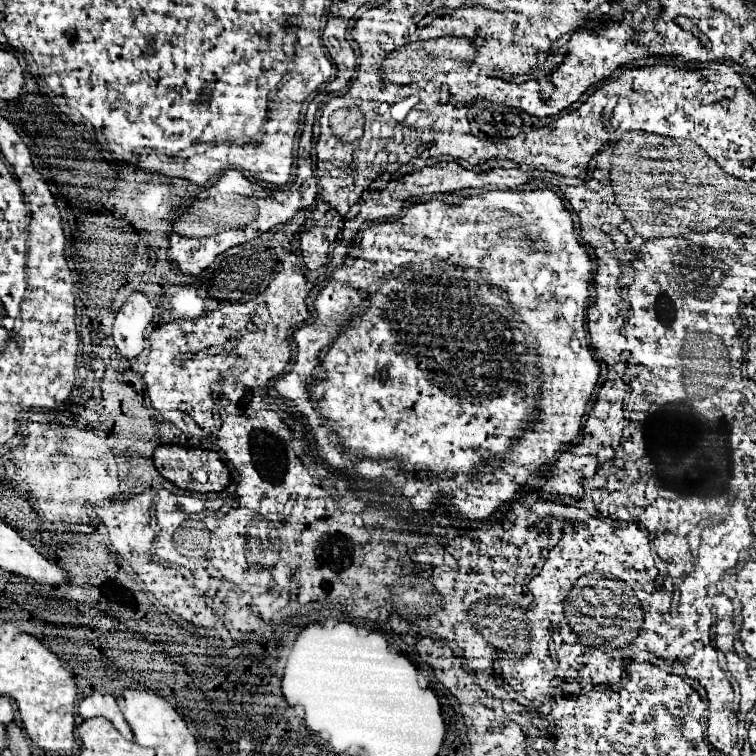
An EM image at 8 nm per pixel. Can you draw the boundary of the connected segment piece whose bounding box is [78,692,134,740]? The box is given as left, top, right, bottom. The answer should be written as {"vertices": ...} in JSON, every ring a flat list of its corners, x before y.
{"vertices":[[96,692,96,694,84,698,84,700,78,704,78,714,80,714,82,718,104,716,104,718,108,718,108,720,116,726,116,730,122,732,122,736,124,736,126,740,134,740,132,728,130,728,128,722,124,720,122,710,120,710,120,706,118,706,118,702,116,702,114,696,108,696,108,694,102,696,102,694]]}

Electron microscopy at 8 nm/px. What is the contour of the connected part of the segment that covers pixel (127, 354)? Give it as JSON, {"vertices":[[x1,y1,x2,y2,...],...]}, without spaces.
{"vertices":[[132,294,128,298,128,302,122,306,122,314,118,316,116,324,114,324,114,340,116,340,116,346,120,348,120,354,124,358,136,358,142,350,144,350,144,344,146,344,146,334,148,334,148,326,154,322,154,308,152,304,146,300,144,294]]}

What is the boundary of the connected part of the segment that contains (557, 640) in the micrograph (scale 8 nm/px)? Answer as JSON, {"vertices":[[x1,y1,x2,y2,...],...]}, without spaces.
{"vertices":[[562,625,562,640,557,632,553,633,552,639,560,663,569,667,576,667,579,664,582,667,584,666,584,663,580,661,580,656,583,654,585,647,578,642,576,634,570,632,568,625]]}

